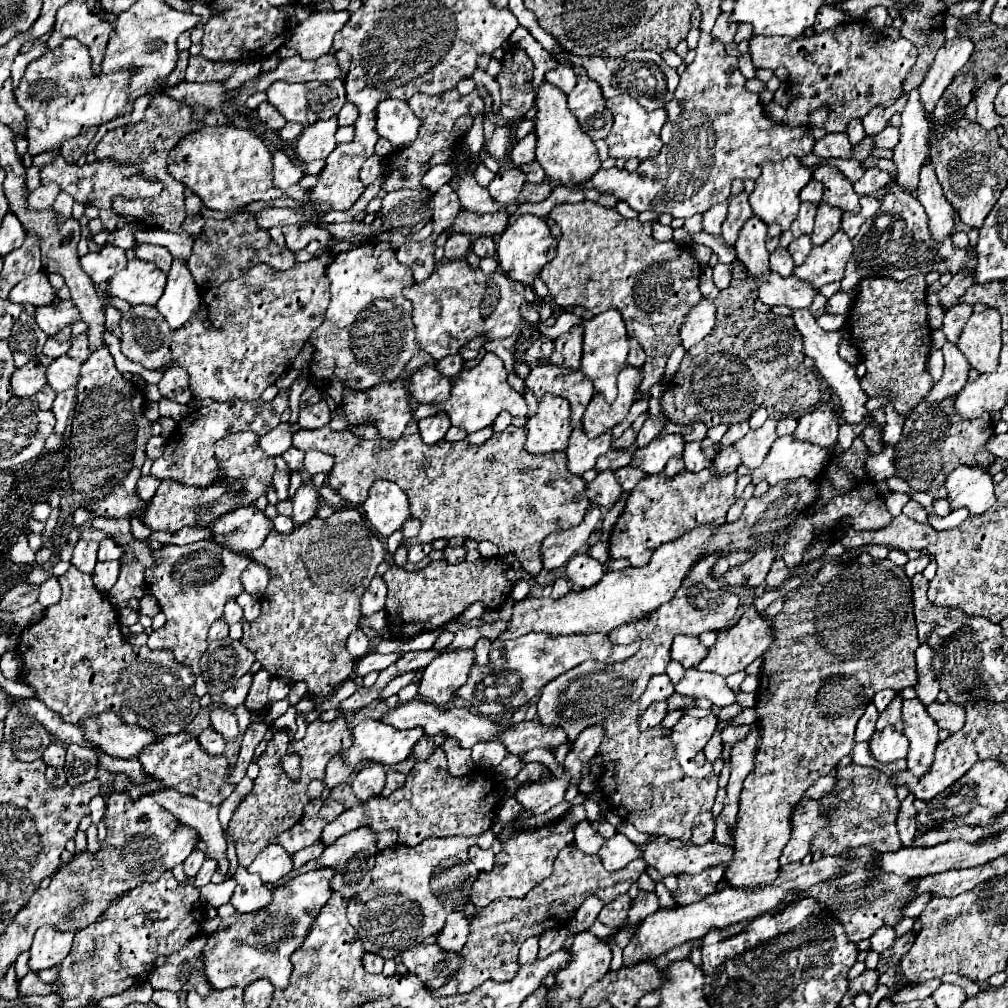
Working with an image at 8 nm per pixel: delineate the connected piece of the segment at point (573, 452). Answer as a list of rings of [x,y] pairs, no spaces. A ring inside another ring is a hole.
[[[576,426],[568,448],[566,448],[566,456],[568,456],[568,470],[572,474],[584,474],[586,470],[592,470],[596,466],[598,456],[606,454],[612,448],[612,436],[610,432],[598,436],[598,438],[588,438],[582,430],[582,426]]]

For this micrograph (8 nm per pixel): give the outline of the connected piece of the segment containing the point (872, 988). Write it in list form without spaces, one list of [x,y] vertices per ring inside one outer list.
[[[864,970],[858,978],[850,980],[850,990],[852,992],[864,990],[872,996],[876,992],[876,988],[878,988],[878,972],[876,970]]]

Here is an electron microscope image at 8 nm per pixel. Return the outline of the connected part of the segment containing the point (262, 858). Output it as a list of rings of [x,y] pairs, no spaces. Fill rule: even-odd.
[[[270,844],[266,846],[250,864],[250,872],[258,874],[264,882],[278,882],[292,870],[292,858],[286,854],[282,846]]]

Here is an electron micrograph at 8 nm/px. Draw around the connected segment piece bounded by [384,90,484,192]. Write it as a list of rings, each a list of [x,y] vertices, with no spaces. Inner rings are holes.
[[[448,90],[444,94],[414,94],[408,104],[412,106],[412,110],[416,114],[420,114],[420,118],[424,118],[424,126],[420,128],[420,134],[416,138],[416,142],[412,142],[412,146],[406,146],[402,150],[398,150],[396,154],[388,156],[386,160],[386,172],[390,172],[390,178],[386,180],[384,184],[384,190],[390,192],[390,190],[400,190],[400,188],[414,188],[414,186],[422,186],[422,176],[424,172],[428,170],[426,164],[428,160],[436,154],[436,152],[442,152],[446,148],[454,148],[456,146],[456,136],[452,132],[452,126],[454,126],[454,120],[462,114],[480,114],[484,110],[484,100],[482,96],[478,94],[478,90],[474,90],[472,94],[468,96],[462,96],[458,94],[458,90]]]

